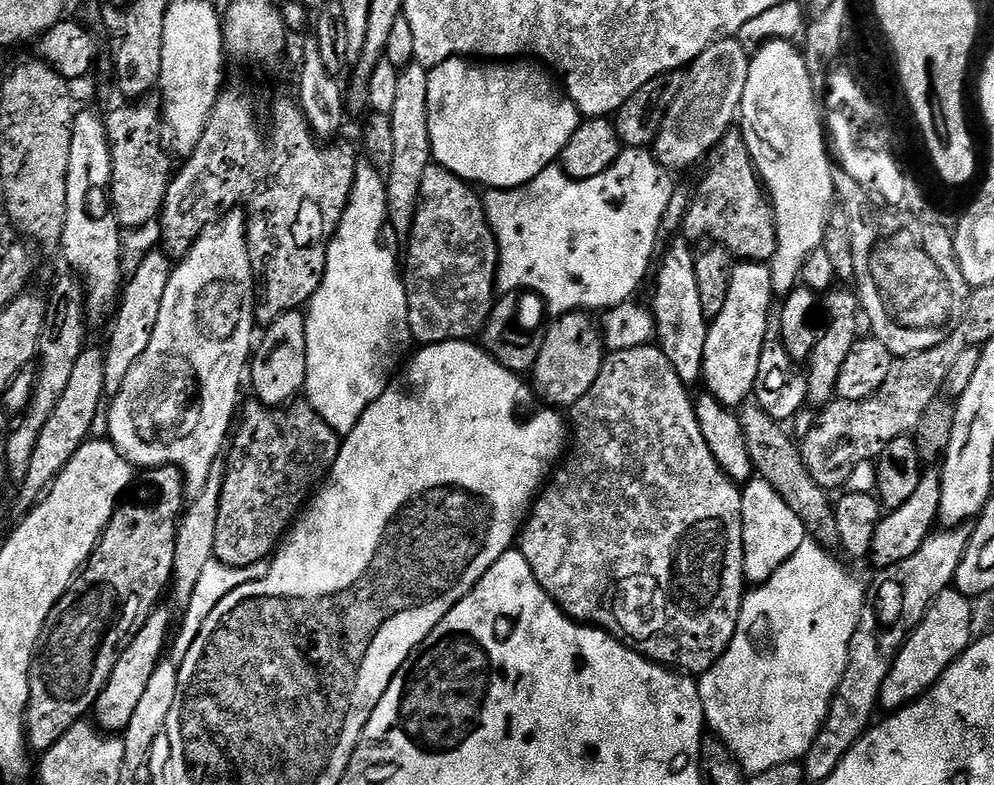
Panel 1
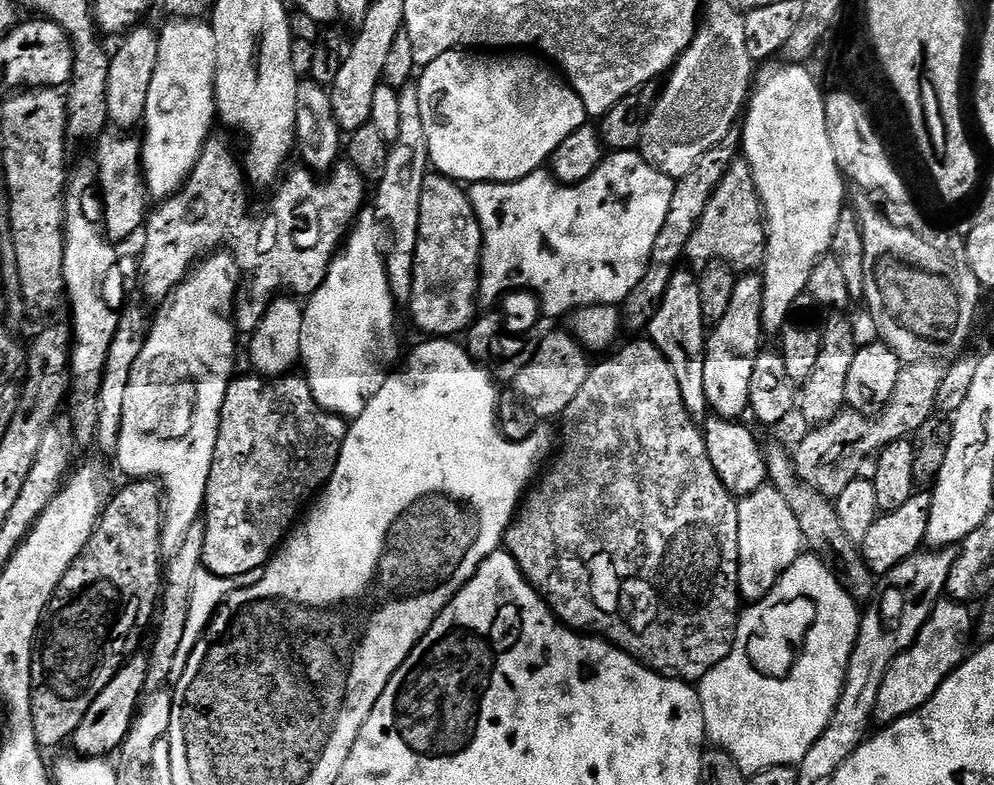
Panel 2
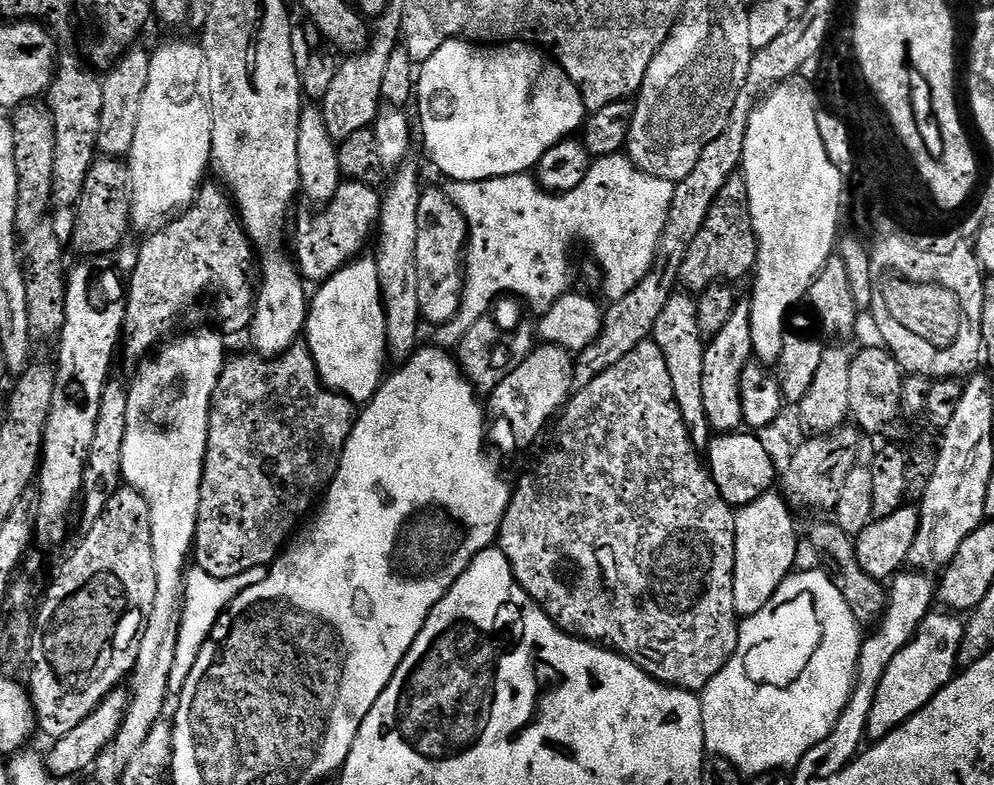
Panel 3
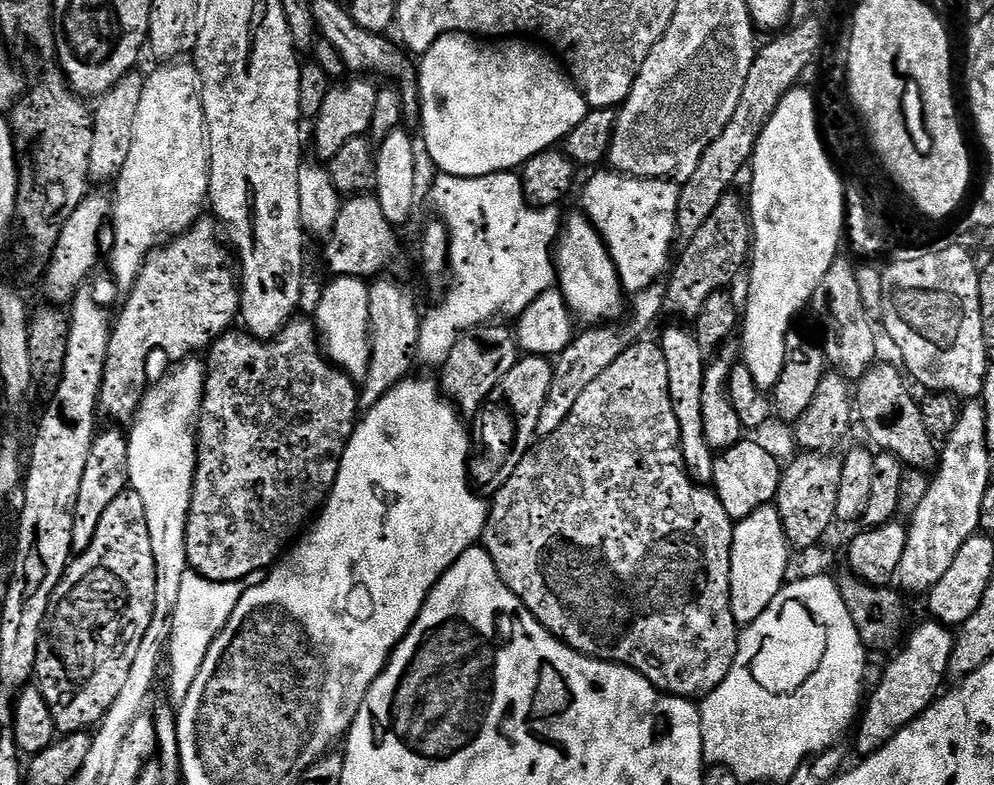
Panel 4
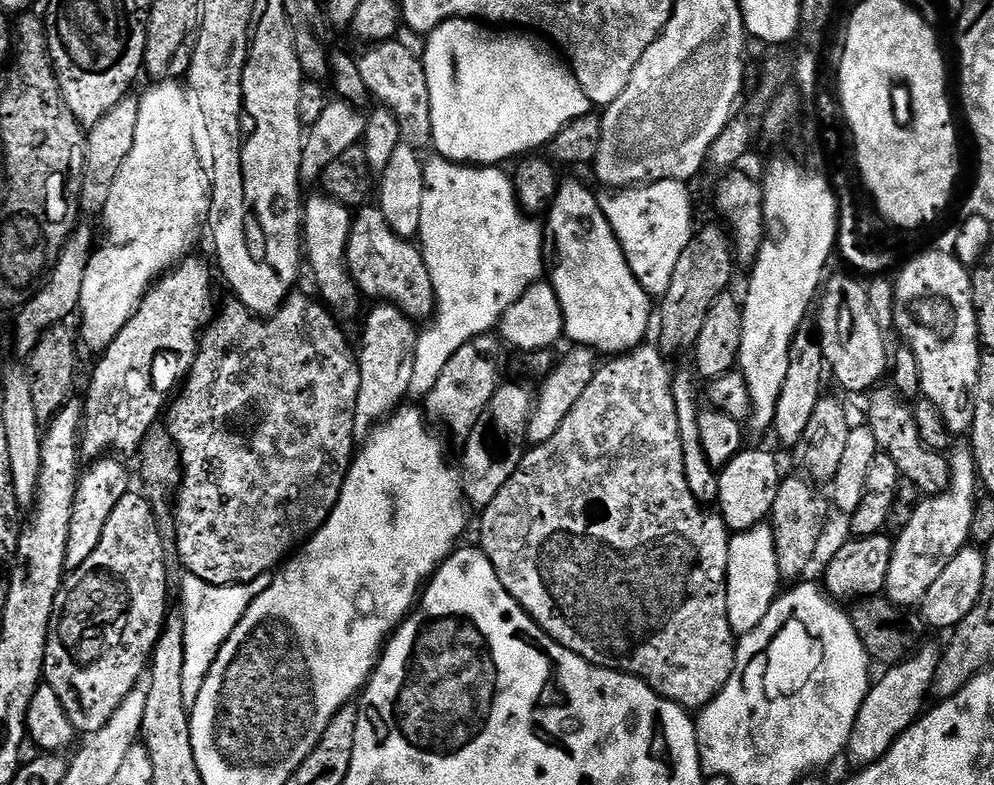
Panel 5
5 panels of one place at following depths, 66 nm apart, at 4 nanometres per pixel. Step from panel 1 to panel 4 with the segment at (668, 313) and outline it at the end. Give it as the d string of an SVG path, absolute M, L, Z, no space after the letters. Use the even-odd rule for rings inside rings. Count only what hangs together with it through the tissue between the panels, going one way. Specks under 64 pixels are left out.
M680 326L684 328L668 328L665 330L661 336L658 336L658 343L662 354L666 354L666 378L670 378L670 402L674 406L674 418L678 418L678 434L680 435L680 449L682 450L682 458L684 459L684 465L688 471L688 477L693 480L698 485L701 486L711 486L714 482L714 466L716 465L717 453L712 451L710 442L706 442L706 434L704 433L702 427L702 382L704 381L704 370L706 367L706 353L702 350L702 346L698 346L696 341L695 331L688 326Z

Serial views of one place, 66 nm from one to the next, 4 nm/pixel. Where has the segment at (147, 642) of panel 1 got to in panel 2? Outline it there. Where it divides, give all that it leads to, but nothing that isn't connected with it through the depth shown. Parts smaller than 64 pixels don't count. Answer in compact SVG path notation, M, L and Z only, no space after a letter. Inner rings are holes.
M137 654L120 667L110 682L106 682L106 690L102 690L102 694L90 702L90 710L82 714L82 722L78 722L76 732L70 738L70 744L76 747L73 749L79 755L101 759L111 757L111 752L112 755L119 753L141 706L147 677L148 656Z

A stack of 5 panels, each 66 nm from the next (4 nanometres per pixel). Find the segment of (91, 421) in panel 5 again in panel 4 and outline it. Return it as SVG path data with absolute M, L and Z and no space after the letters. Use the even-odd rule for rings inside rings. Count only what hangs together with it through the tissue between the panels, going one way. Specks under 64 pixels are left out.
M202 216L192 224L188 231L181 234L181 236L173 236L171 240L167 241L163 246L154 249L154 251L144 259L144 265L138 274L138 278L132 283L131 288L127 289L126 296L128 296L128 301L125 302L124 309L121 310L120 316L118 312L118 315L115 317L112 326L112 337L106 350L106 366L104 367L104 377L102 378L102 386L100 387L100 402L98 408L103 415L105 412L105 414L112 419L109 421L124 422L120 420L125 420L125 422L128 422L135 417L136 412L140 408L140 399L144 397L145 392L147 392L150 387L148 367L155 362L156 352L164 352L165 358L172 360L171 362L187 360L193 354L200 354L200 351L203 353L218 337L226 335L233 325L235 325L232 323L237 323L240 314L240 290L237 280L238 270L233 253L222 242L222 245L218 242L218 234L220 235L217 221L213 217Z

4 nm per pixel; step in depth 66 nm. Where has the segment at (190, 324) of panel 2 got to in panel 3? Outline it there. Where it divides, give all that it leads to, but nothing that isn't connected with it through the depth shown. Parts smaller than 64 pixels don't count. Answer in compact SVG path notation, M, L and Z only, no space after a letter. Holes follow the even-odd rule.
M216 330L192 332L173 344L165 343L143 365L145 368L133 378L132 384L130 380L127 385L122 480L127 487L138 490L150 506L154 582L158 582L154 606L138 646L134 669L137 677L144 676L146 670L154 667L166 629L178 616L185 573L196 542L202 474L208 449L208 411L212 409L212 395L226 363L224 343L225 337Z

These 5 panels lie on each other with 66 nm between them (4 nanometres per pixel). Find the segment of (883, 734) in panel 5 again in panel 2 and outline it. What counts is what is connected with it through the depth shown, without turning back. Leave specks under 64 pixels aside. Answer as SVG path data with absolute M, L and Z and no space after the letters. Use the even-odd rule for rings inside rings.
M942 598L934 606L912 645L902 654L898 654L890 670L886 670L882 690L878 690L874 717L877 725L898 722L898 718L906 718L906 714L930 702L930 698L934 698L938 686L942 686L944 679L959 664L964 663L970 652L968 635L971 637L974 632L974 612L968 608L971 607L967 603L951 598Z

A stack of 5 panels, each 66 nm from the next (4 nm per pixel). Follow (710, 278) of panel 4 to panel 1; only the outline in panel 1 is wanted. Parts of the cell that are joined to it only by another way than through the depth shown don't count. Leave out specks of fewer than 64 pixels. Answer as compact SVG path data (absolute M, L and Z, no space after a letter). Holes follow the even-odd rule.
M729 130L712 149L707 164L708 169L700 185L694 188L692 204L684 215L683 239L695 242L709 236L713 245L725 248L741 261L771 261L778 246L776 211L772 208L772 201L760 173L756 171L743 135L739 131Z

